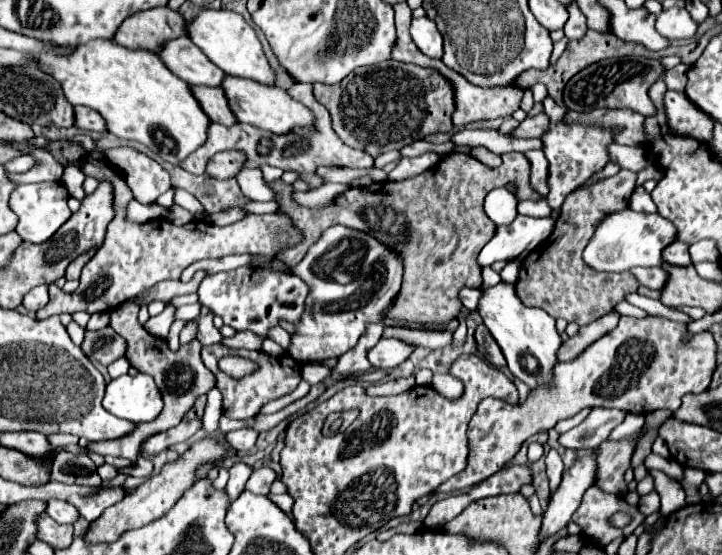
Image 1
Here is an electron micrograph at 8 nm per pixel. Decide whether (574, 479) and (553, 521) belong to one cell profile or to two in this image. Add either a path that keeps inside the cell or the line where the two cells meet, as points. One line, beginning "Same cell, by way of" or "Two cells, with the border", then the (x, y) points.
Same cell, by way of (565, 502)

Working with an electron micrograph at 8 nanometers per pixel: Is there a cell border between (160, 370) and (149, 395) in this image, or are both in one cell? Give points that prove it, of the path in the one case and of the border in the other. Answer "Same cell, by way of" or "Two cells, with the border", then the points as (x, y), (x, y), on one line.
Two cells, with the border (135, 424), (153, 421), (158, 417), (164, 406), (160, 390), (154, 378), (151, 375), (139, 372)

